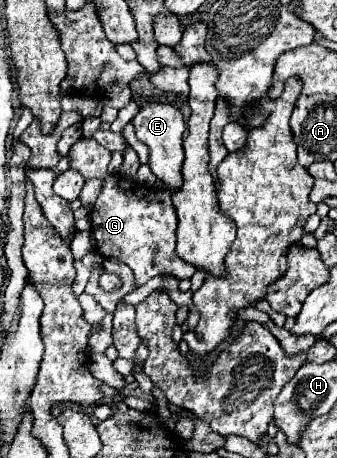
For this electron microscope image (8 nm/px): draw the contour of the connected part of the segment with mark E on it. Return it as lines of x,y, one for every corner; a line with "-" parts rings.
148,103
144,107
140,107
140,111
136,113
136,117
132,119
134,127
136,127
136,137
148,147
150,151
150,169
152,173
170,189
176,191
182,187
184,179
182,179
182,161
184,161
184,149
182,149
182,135
186,131
182,113
168,103

